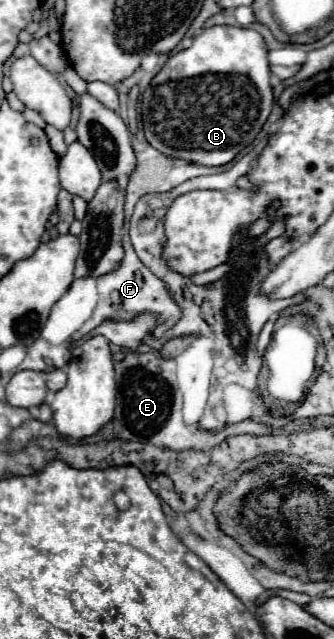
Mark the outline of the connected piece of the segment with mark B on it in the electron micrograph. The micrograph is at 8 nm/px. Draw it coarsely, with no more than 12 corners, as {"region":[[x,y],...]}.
{"region":[[214,25],[142,95],[146,141],[226,165],[274,95],[254,29]]}

